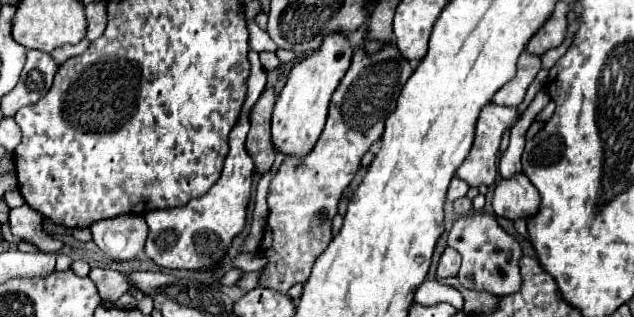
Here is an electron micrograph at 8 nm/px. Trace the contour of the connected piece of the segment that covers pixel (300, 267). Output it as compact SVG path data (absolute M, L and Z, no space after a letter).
M393 44L373 56L367 56L363 48L353 54L343 82L333 92L327 124L313 150L303 158L287 156L271 180L267 194L269 216L259 246L259 254L267 258L267 264L259 270L259 286L287 294L291 286L307 282L313 262L333 238L333 218L341 194L357 174L361 156L381 138L385 120L395 110L395 100L411 74L411 64L401 58Z

